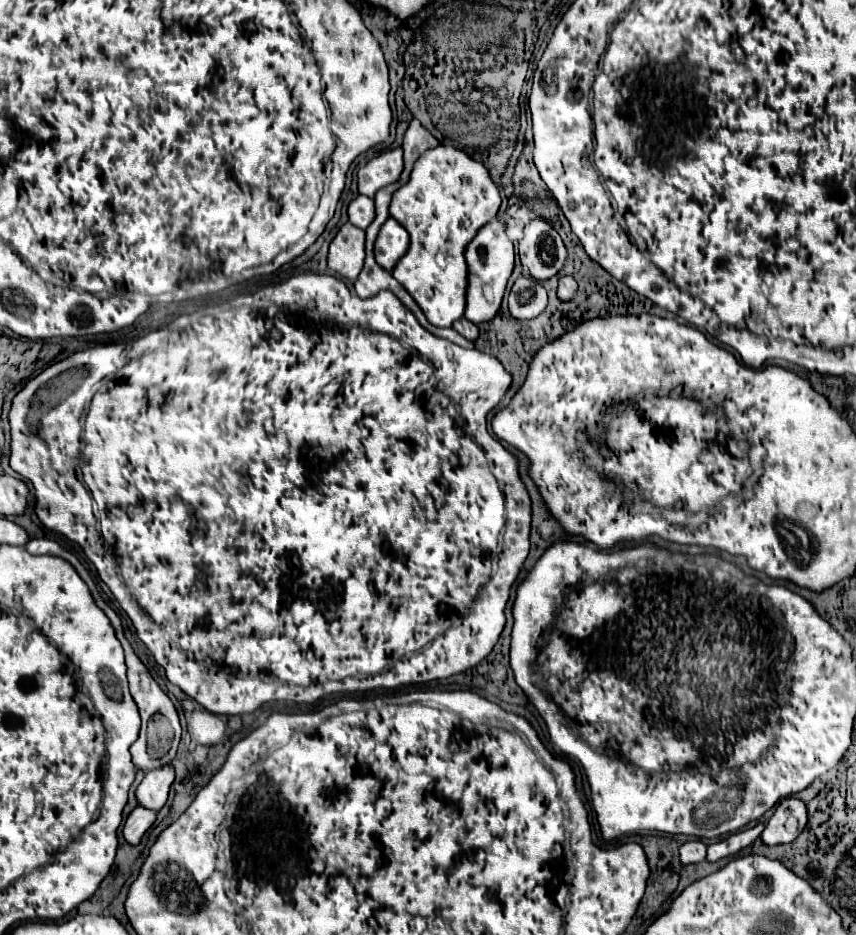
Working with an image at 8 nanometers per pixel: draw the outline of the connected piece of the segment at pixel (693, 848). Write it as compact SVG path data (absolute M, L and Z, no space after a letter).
M689 840L679 848L681 864L695 864L705 860L707 856L707 844L703 840Z

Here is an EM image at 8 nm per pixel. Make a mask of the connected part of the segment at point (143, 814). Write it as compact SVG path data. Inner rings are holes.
M137 806L131 810L131 814L125 820L123 826L123 836L129 844L139 844L143 834L149 830L149 826L157 820L157 812L145 810L143 806Z

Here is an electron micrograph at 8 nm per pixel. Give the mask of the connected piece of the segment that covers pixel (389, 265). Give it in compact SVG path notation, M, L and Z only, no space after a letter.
M389 218L377 236L375 242L375 260L385 270L393 270L393 266L399 262L399 258L409 248L409 232L395 220Z

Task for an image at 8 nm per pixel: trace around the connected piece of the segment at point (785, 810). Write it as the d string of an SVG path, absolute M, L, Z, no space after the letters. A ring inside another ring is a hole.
M785 798L779 802L775 814L767 822L761 840L767 846L793 842L807 824L807 810L799 798Z

